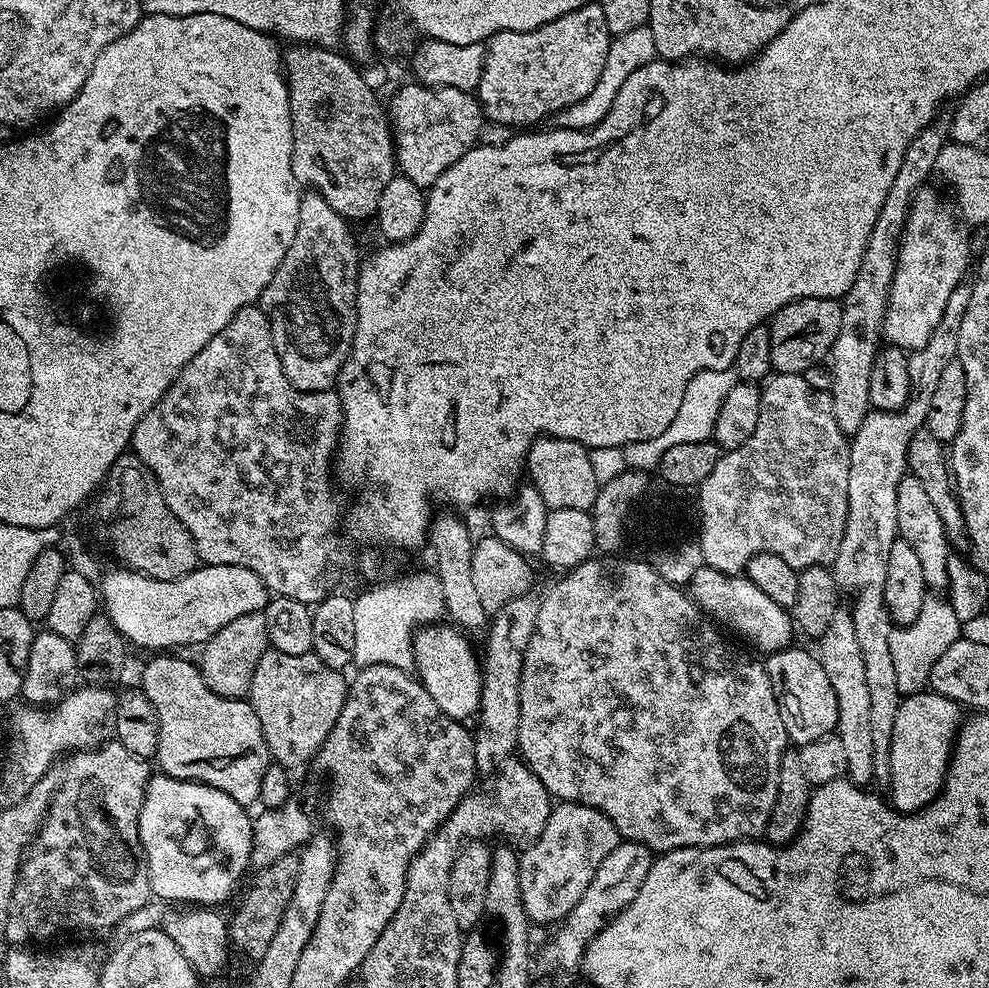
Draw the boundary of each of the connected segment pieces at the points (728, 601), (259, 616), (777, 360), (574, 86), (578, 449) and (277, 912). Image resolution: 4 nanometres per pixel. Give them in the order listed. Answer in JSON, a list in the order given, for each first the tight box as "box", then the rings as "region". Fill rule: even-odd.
[{"box":[690,566,794,654],"region":[[[707,566],[699,568],[692,579],[690,595],[693,604],[699,606],[717,625],[737,632],[746,643],[753,644],[763,654],[781,652],[793,643],[794,621],[789,609],[778,606],[778,602],[762,594],[762,590],[758,590],[758,586],[743,575],[728,576]]]},{"box":[198,612,269,700],"region":[[[251,612],[242,614],[242,618],[234,618],[234,622],[222,626],[222,630],[218,630],[218,634],[205,640],[199,649],[201,652],[198,667],[206,686],[210,686],[214,694],[231,700],[247,697],[254,678],[254,670],[258,670],[258,661],[269,647],[263,612]]]},{"box":[770,298,842,375],"region":[[[798,298],[779,308],[772,316],[770,330],[770,358],[777,373],[801,375],[829,359],[838,330],[842,326],[842,304],[830,298]]]},{"box":[474,2,612,130],"region":[[[598,2],[570,10],[570,14],[534,30],[495,32],[486,41],[481,80],[474,91],[485,117],[513,130],[524,130],[582,102],[602,74],[612,39]]]},{"box":[526,436,601,511],"region":[[[541,436],[533,442],[526,461],[527,479],[542,494],[549,510],[589,511],[600,493],[601,484],[594,478],[592,453],[576,440]]]},{"box":[230,853,298,958],"region":[[[297,853],[282,855],[270,866],[259,869],[252,886],[245,894],[242,902],[236,908],[236,913],[230,916],[230,936],[252,955],[258,958],[266,954],[266,946],[270,946],[270,938],[274,938],[274,930],[278,930],[278,922],[288,908],[289,900],[293,896],[294,884],[297,882],[298,862]]]}]

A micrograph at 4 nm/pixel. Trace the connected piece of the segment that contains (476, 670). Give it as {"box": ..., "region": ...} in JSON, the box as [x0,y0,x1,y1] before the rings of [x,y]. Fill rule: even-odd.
{"box":[412,622,482,722],"region":[[[432,622],[421,627],[412,637],[412,659],[414,672],[425,690],[438,702],[447,716],[468,722],[480,711],[480,682],[482,660],[472,653],[472,644],[451,623]]]}

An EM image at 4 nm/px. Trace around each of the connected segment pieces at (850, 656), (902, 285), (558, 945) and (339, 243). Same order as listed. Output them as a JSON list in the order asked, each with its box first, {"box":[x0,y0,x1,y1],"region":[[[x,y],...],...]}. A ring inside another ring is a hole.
[{"box":[818,610,874,786],"region":[[[838,610],[826,626],[826,634],[818,637],[818,655],[826,678],[830,678],[830,687],[834,698],[838,700],[838,722],[835,735],[842,742],[842,751],[846,753],[846,776],[857,786],[873,783],[874,738],[870,738],[870,694],[866,686],[866,665],[862,663],[862,649],[858,647],[858,634],[854,634],[854,618],[851,611]]]},{"box":[882,186,972,354],"region":[[[922,186],[912,197],[912,207],[896,245],[896,269],[882,327],[883,339],[908,354],[928,345],[938,322],[942,322],[950,294],[954,294],[967,272],[969,275],[968,259],[972,256],[968,245],[969,229],[959,215],[940,216],[940,196],[928,187]]]},{"box":[548,840,654,968],"region":[[[624,840],[606,858],[602,858],[602,866],[594,874],[590,886],[586,886],[586,894],[582,894],[580,901],[574,906],[574,910],[559,925],[560,933],[552,940],[548,948],[548,956],[556,964],[564,968],[572,968],[581,963],[584,950],[588,943],[600,933],[600,929],[608,923],[612,917],[618,915],[642,890],[642,882],[646,882],[646,874],[650,874],[650,866],[654,859],[652,849],[637,840]]]},{"box":[258,190,361,392],"region":[[[311,190],[305,191],[300,197],[294,242],[290,242],[286,258],[282,258],[274,278],[270,278],[258,301],[258,306],[270,322],[274,346],[284,373],[300,392],[329,391],[339,381],[340,371],[352,348],[356,329],[356,276],[360,273],[361,256],[348,228],[351,228],[349,221],[340,216],[326,198]]]}]

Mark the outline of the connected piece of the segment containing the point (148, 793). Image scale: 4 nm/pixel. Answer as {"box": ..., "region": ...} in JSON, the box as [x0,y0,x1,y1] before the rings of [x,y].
{"box":[138,774,252,906],"region":[[[152,774],[148,777],[148,785],[144,790],[144,801],[140,806],[140,817],[138,818],[138,834],[140,845],[144,851],[144,861],[148,867],[148,877],[152,887],[152,895],[157,901],[169,902],[168,900],[193,900],[191,903],[196,906],[220,906],[224,899],[232,892],[236,879],[250,868],[252,858],[252,822],[251,818],[244,812],[244,805],[234,802],[230,794],[218,790],[209,784],[199,784],[193,780],[179,780],[173,776],[163,774]]]}

